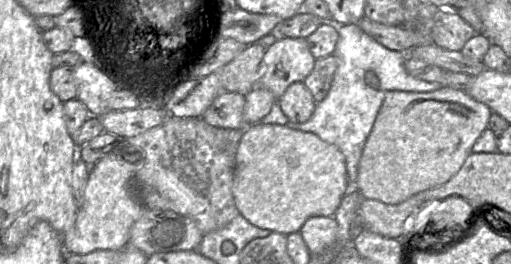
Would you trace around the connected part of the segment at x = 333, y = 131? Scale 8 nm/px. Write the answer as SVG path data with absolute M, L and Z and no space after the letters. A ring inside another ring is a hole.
M357 24L337 26L338 42L333 55L337 59L337 69L326 97L319 103L309 120L303 123L289 121L280 105L275 103L270 112L260 121L262 124L277 124L294 130L309 132L320 139L336 145L346 162L350 190L343 196L335 214L341 220L347 244L357 237L361 228L355 228L354 217L358 213L362 195L355 189L358 168L366 141L372 131L385 95L389 91L427 93L442 87L436 82L426 82L409 75L405 69L405 54L387 49L367 35Z

